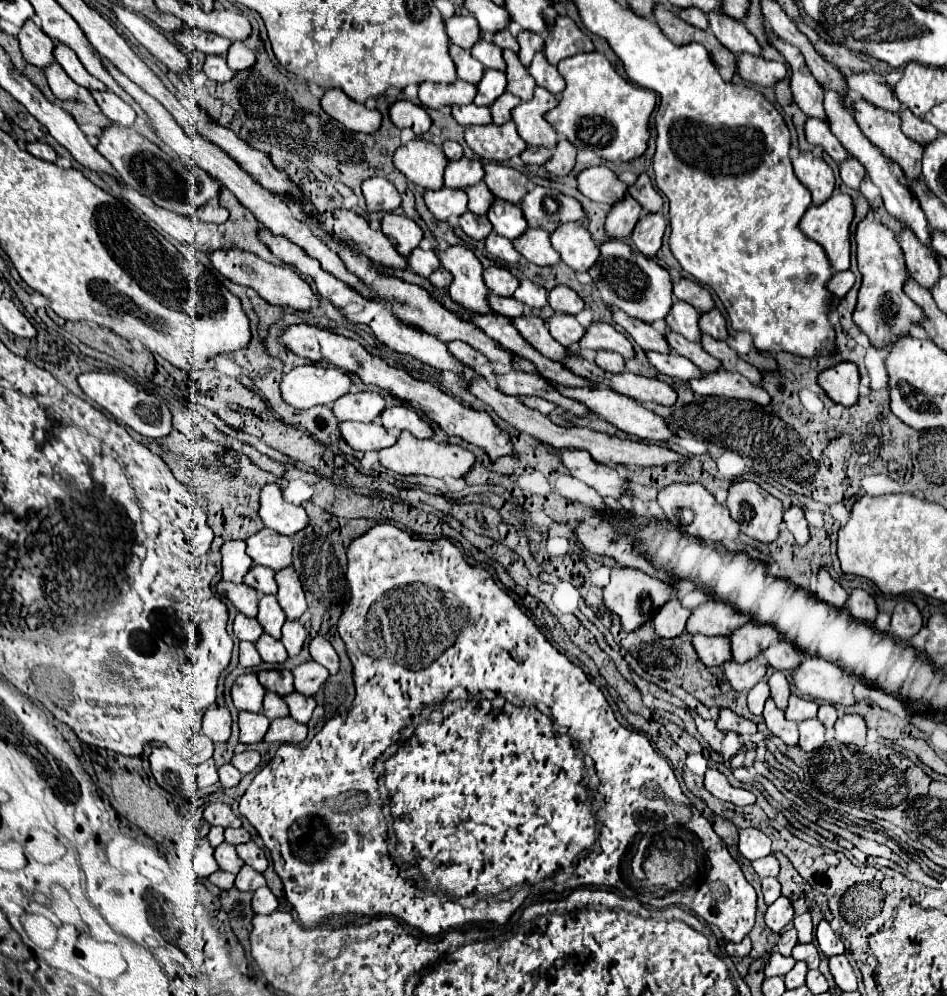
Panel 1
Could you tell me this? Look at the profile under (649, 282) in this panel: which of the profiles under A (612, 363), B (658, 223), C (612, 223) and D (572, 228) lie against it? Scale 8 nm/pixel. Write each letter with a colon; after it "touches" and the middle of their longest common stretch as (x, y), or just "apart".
A: apart
B: touches (640, 252)
C: touches (618, 239)
D: touches (597, 259)

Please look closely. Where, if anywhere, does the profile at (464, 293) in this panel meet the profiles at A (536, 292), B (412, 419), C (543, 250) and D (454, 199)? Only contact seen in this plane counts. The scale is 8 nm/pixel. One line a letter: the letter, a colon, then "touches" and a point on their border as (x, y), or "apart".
A: apart
B: apart
C: apart
D: apart

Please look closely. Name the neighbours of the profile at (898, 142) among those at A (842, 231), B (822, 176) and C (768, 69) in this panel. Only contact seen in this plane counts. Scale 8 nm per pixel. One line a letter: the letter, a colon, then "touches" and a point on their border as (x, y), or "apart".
A: apart
B: apart
C: apart

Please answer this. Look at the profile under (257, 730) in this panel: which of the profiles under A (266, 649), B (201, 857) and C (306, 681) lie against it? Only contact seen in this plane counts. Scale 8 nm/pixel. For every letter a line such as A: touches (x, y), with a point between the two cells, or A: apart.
A: apart
B: apart
C: apart

